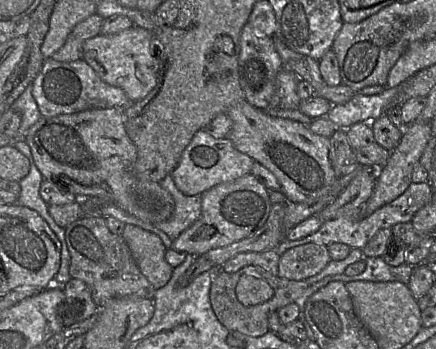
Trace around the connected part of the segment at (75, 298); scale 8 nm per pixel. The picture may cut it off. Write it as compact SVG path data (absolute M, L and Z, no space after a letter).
M71 278L64 285L64 295L57 310L63 328L82 322L99 310L87 284L82 280Z

